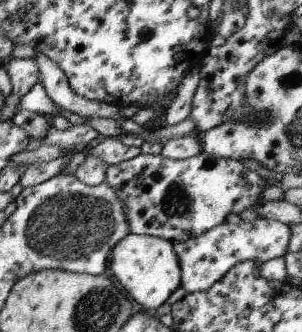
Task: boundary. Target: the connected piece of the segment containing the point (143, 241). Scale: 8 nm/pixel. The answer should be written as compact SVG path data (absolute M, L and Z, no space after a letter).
M125 235L111 249L108 258L113 278L127 292L130 300L143 310L153 313L167 300L171 292L180 286L180 268L172 242L153 235Z

